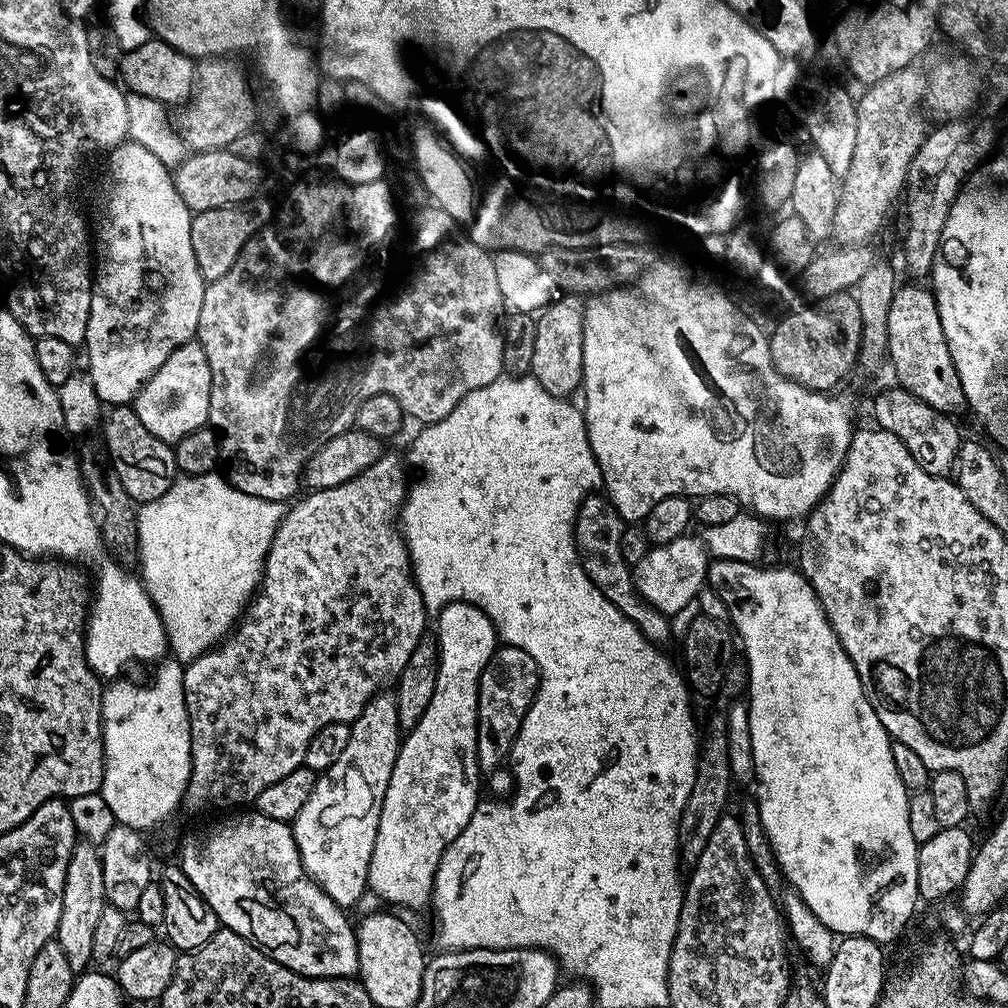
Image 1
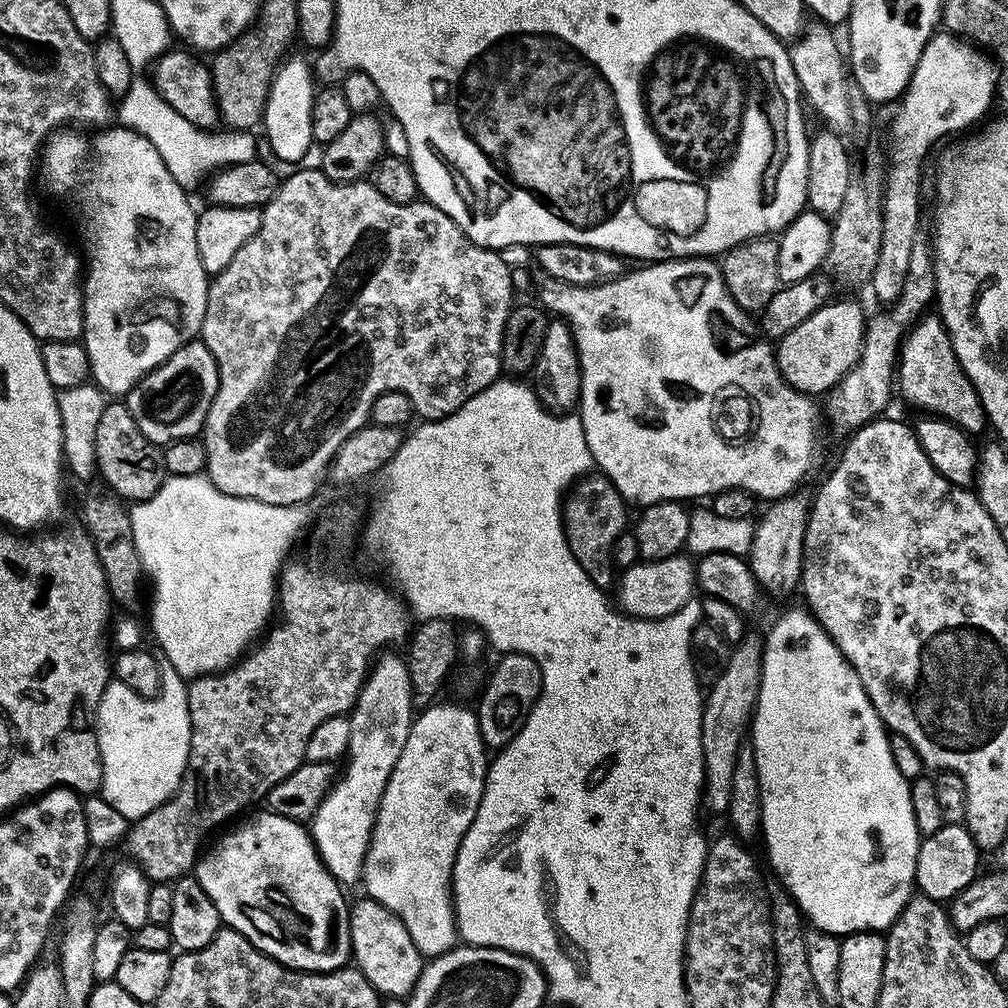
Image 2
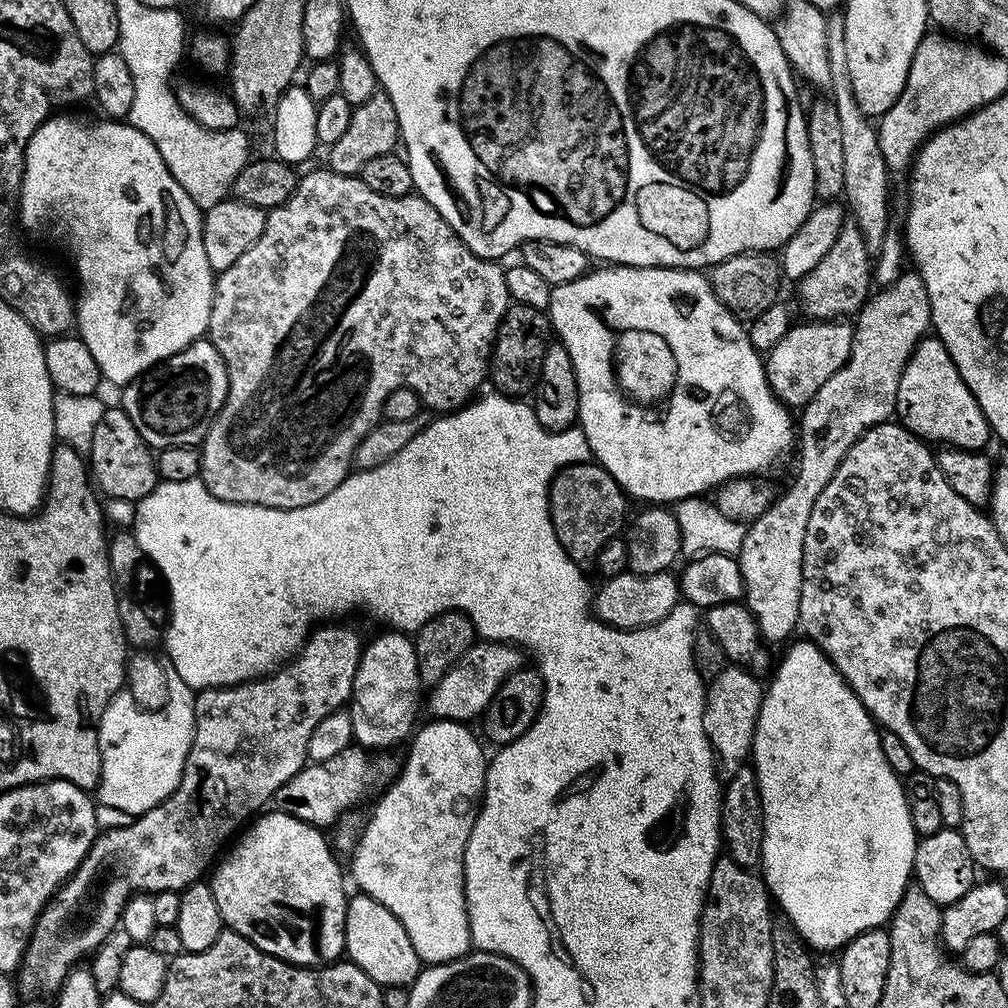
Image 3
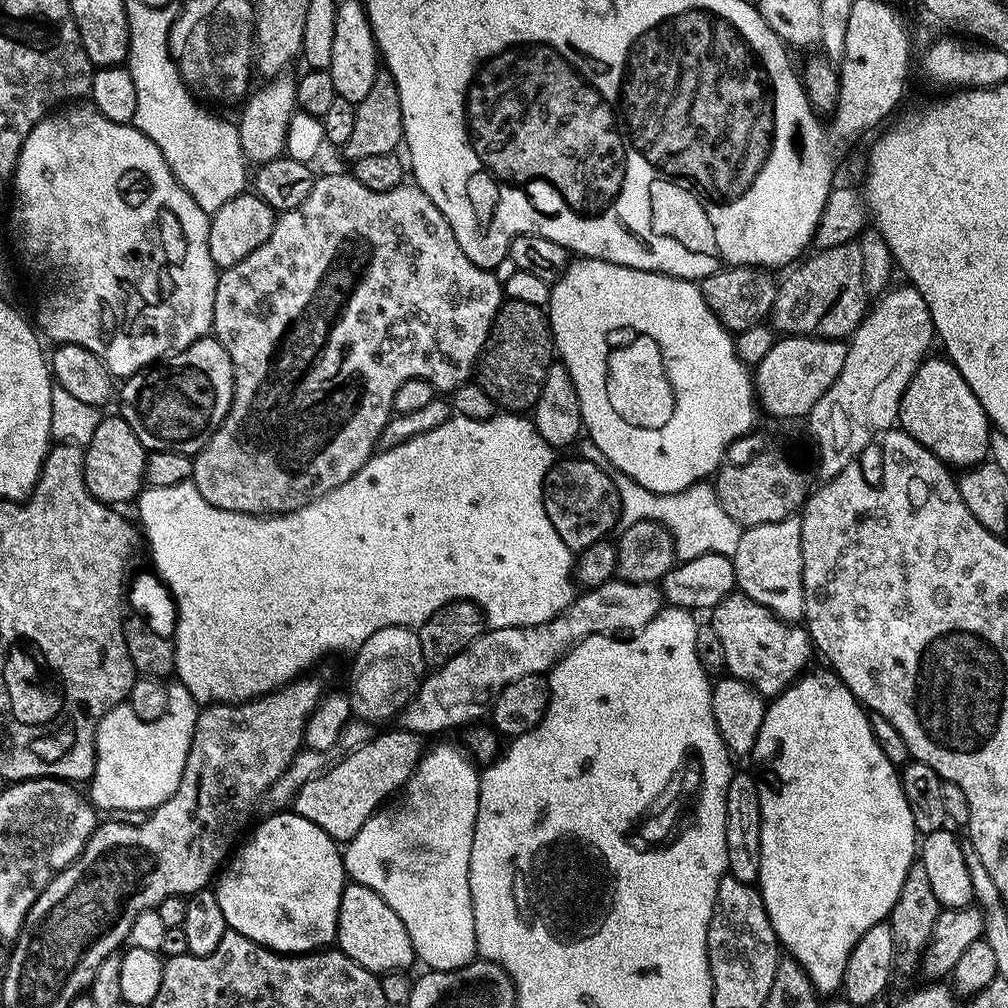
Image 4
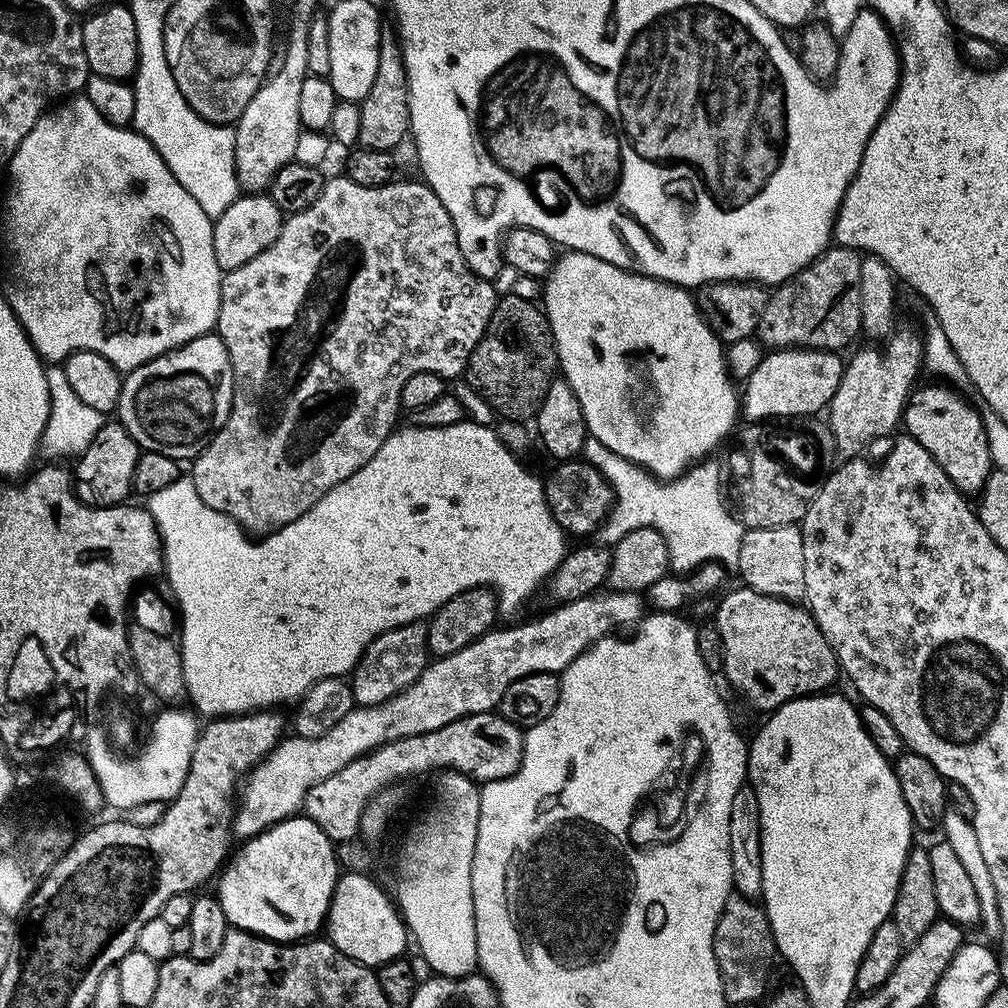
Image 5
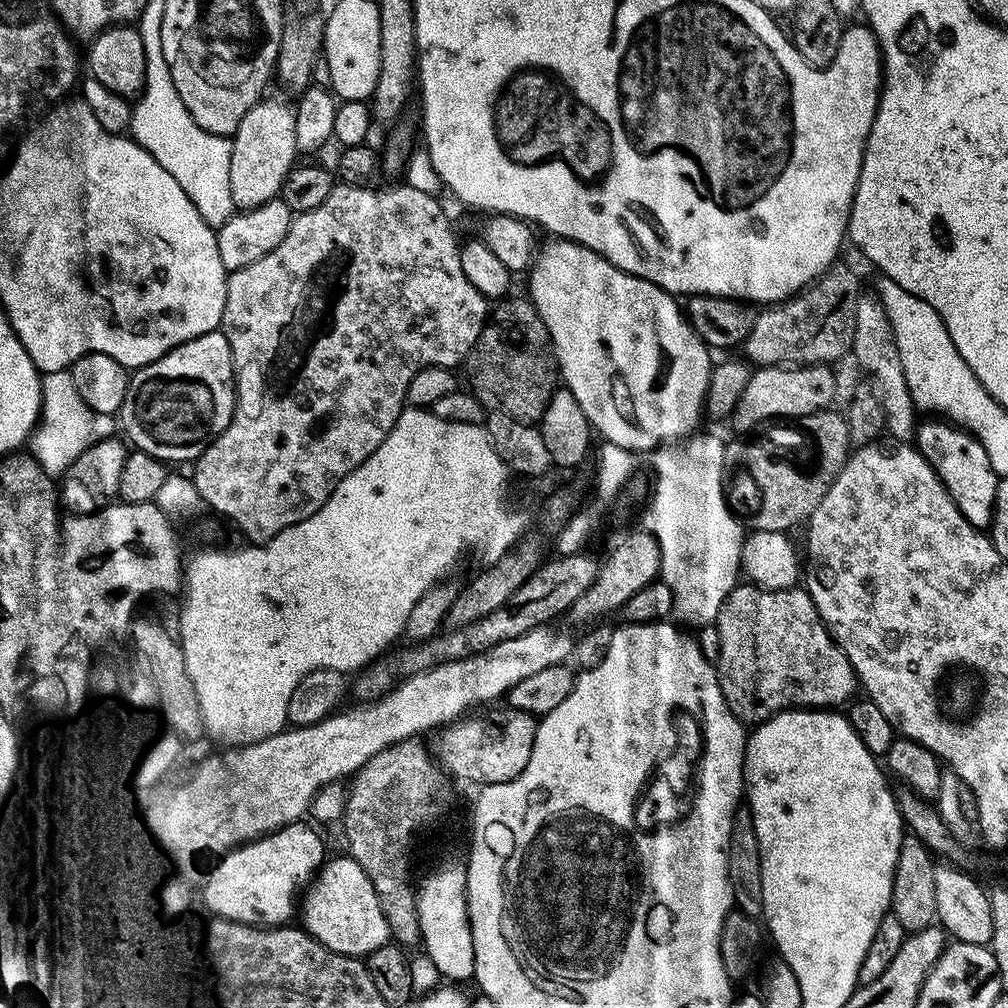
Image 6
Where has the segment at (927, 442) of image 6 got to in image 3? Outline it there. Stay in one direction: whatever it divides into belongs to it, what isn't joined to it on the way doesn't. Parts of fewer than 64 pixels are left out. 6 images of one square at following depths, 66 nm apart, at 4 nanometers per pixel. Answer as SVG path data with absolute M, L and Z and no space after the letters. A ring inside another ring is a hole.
M929 334L916 343L916 349L902 370L895 415L912 435L936 446L975 452L985 447L983 444L988 436L990 440L988 419L982 406L978 406L978 398L974 398L970 386L966 386L962 374L958 374L958 366L954 366L946 346L935 334Z

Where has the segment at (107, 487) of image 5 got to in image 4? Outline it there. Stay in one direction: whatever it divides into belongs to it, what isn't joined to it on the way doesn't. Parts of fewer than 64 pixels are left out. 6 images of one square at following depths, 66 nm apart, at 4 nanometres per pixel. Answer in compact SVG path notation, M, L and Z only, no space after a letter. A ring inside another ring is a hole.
M105 415L98 422L98 430L94 430L94 438L90 438L82 452L82 471L90 494L109 506L124 506L120 504L126 503L127 500L135 501L145 487L147 457L148 452L142 442L138 442L123 416Z

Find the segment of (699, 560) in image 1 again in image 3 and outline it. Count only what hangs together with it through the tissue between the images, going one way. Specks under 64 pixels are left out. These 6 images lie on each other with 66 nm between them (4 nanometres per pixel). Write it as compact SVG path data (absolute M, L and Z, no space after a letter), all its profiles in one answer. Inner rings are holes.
M671 571L658 574L639 576L633 572L623 572L617 576L607 577L604 585L594 592L594 599L590 605L595 619L612 628L645 628L654 626L666 618L674 610L674 606L681 603L680 581Z

